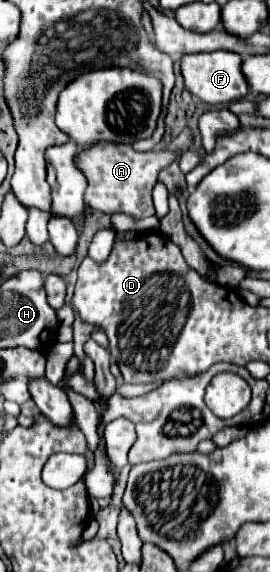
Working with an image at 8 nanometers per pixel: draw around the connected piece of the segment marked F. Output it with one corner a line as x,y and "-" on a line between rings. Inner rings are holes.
207,52
207,54
185,54
181,58
181,72
185,78
185,86
191,94
199,96
207,104
223,104
241,100
249,94
249,84
241,72
243,58
235,52

